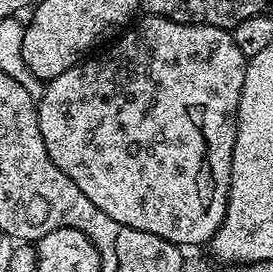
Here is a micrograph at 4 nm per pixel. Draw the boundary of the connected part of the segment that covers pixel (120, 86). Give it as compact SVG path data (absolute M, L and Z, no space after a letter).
M146 16L143 22L137 22L121 35L123 38L119 42L111 41L103 54L95 53L68 68L68 72L60 72L60 76L45 83L46 91L38 102L40 136L44 136L44 148L48 148L52 164L56 164L56 168L60 168L60 172L64 172L64 176L68 176L68 180L72 180L72 184L76 184L76 188L80 188L80 192L84 192L84 196L88 196L88 200L92 200L92 204L100 208L100 212L112 216L112 220L120 220L120 224L128 228L152 232L152 236L160 236L177 246L205 247L220 228L228 204L230 165L238 131L238 105L244 88L248 60L240 52L240 48L236 48L236 40L232 40L230 30L221 30L215 26L193 26L157 16Z

